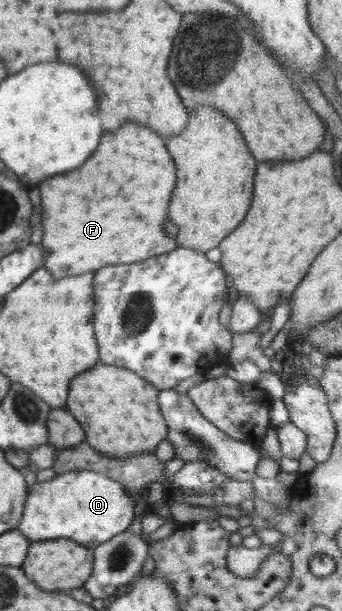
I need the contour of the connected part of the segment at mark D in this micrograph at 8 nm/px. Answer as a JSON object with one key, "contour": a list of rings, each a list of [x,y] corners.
{"contour":[[[70,471],[29,488],[17,529],[31,541],[65,537],[85,547],[95,547],[123,533],[132,524],[133,507],[134,501],[126,489],[108,476],[96,471]]]}

